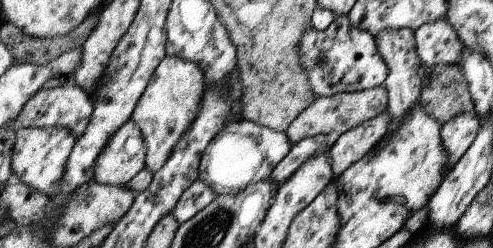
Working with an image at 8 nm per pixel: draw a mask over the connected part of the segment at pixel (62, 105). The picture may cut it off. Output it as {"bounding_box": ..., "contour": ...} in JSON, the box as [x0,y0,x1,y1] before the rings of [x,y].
{"bounding_box":[16,85,93,141],"contour":[[[64,85],[56,89],[44,89],[24,105],[23,112],[17,117],[16,122],[24,128],[51,128],[64,127],[76,138],[76,141],[84,135],[93,112],[93,102],[78,85]]]}

